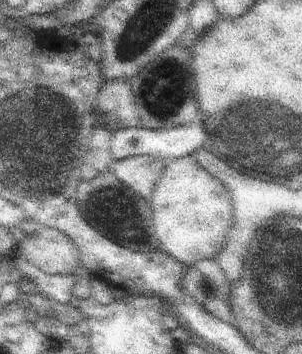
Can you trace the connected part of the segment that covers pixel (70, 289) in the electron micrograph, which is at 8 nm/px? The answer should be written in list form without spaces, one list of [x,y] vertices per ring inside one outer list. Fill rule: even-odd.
[[[16,257],[16,263],[24,279],[30,279],[36,285],[38,293],[42,293],[52,303],[68,305],[70,299],[76,299],[76,285],[78,285],[76,273],[74,275],[46,275],[44,271],[30,265],[26,259]]]

